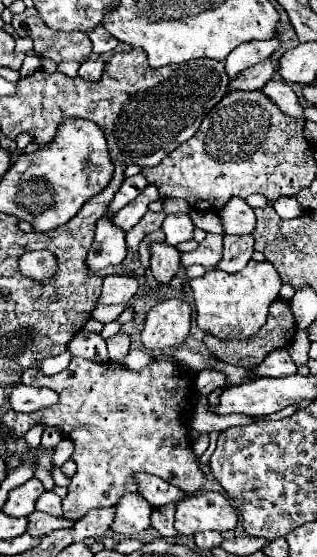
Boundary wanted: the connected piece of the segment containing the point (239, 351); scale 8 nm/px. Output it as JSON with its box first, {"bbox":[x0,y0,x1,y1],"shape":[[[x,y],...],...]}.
{"bbox":[204,299,296,367],"shape":[[[276,299],[276,301],[272,301],[272,305],[270,305],[270,313],[268,313],[266,325],[264,325],[256,335],[252,335],[250,339],[236,341],[236,339],[218,339],[218,337],[214,337],[214,335],[206,335],[206,337],[204,337],[204,345],[208,347],[208,351],[210,351],[216,359],[220,359],[220,361],[224,361],[224,363],[240,365],[240,367],[252,367],[252,365],[262,363],[264,357],[270,355],[270,351],[288,347],[288,345],[294,341],[294,333],[296,333],[296,321],[294,321],[294,317],[292,317],[290,303],[288,303],[286,299]]]}

